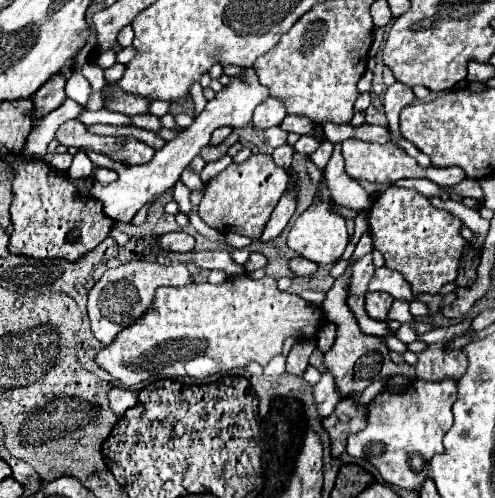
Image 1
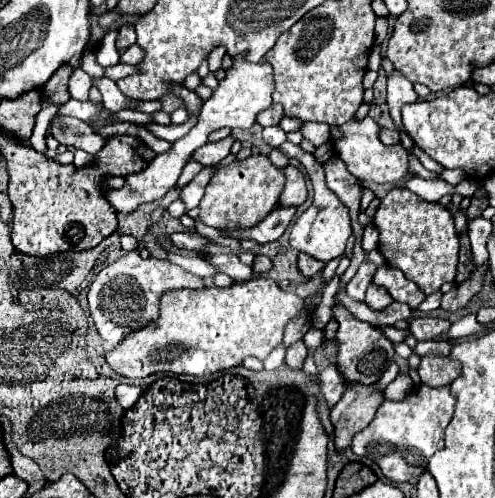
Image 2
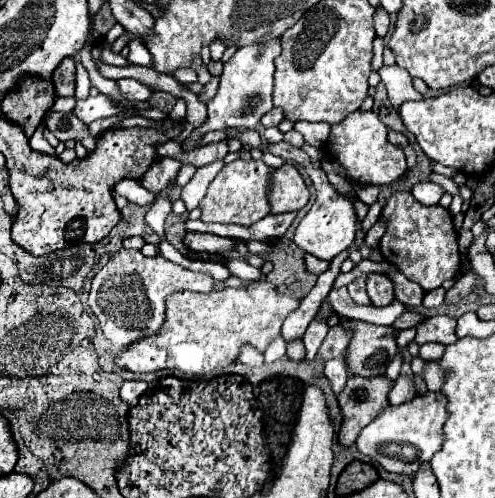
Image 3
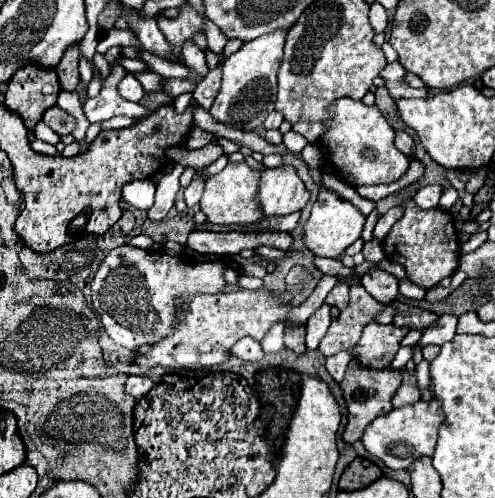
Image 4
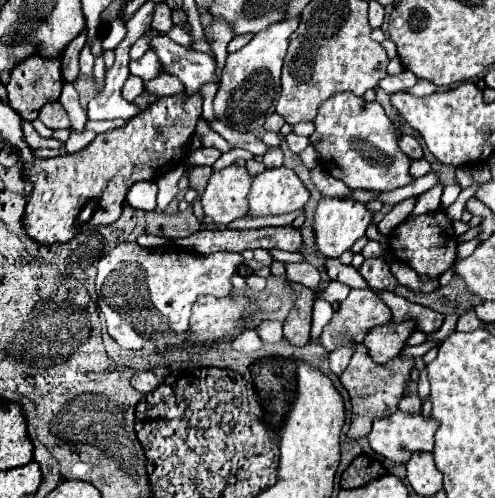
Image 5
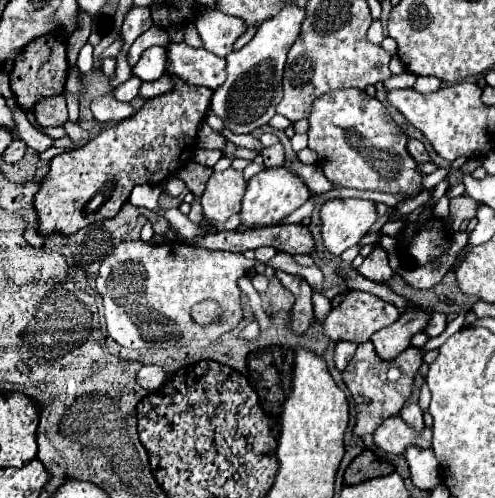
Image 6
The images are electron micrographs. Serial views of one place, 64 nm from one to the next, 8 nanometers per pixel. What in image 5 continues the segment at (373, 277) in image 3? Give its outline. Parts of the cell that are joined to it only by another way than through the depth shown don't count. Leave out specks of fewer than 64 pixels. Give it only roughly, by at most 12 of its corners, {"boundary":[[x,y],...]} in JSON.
{"boundary":[[382,256],[364,260],[358,272],[374,292],[398,284]]}

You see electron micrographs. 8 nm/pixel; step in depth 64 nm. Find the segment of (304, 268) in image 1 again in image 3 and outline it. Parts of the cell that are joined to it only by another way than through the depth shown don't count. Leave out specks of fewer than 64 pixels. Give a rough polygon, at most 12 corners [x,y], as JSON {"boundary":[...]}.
{"boundary":[[306,254],[306,268],[312,274],[322,274],[330,268],[328,260]]}

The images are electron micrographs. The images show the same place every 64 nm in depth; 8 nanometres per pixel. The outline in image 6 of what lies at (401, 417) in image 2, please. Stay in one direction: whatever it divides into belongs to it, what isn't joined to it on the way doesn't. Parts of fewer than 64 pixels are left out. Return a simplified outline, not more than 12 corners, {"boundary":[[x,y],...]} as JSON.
{"boundary":[[400,416],[376,432],[376,444],[392,454],[406,446],[432,446],[432,430],[414,432]]}

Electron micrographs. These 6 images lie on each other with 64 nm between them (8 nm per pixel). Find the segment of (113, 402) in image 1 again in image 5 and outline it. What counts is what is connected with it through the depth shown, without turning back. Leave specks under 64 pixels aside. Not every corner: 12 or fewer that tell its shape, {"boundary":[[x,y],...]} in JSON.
{"boundary":[[138,370],[132,386],[148,394],[160,384],[154,370]]}

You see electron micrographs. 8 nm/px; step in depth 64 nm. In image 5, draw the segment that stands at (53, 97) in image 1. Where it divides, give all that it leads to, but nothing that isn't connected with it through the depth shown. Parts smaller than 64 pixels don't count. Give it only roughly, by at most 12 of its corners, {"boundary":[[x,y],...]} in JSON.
{"boundary":[[84,28],[62,52],[62,78],[78,76],[78,54],[86,44]]}

